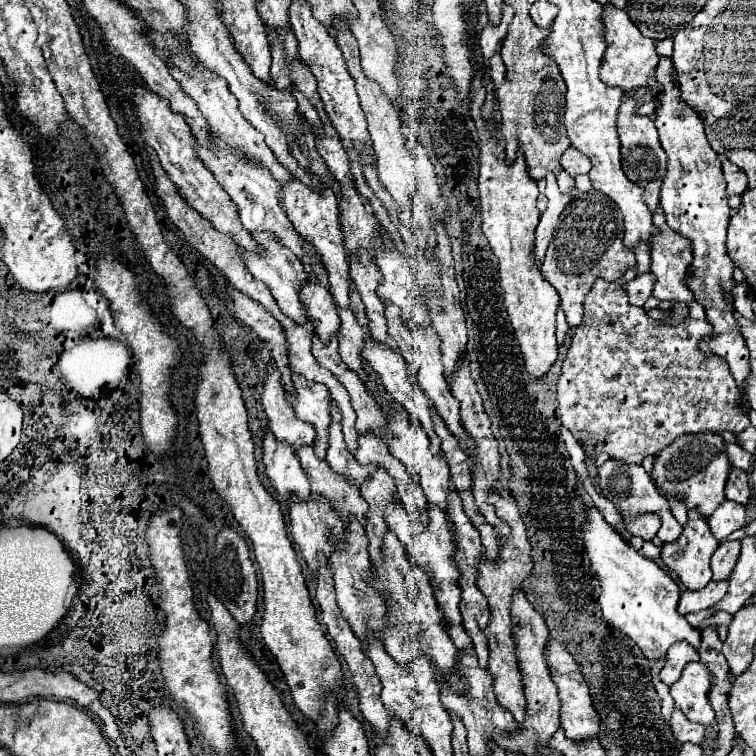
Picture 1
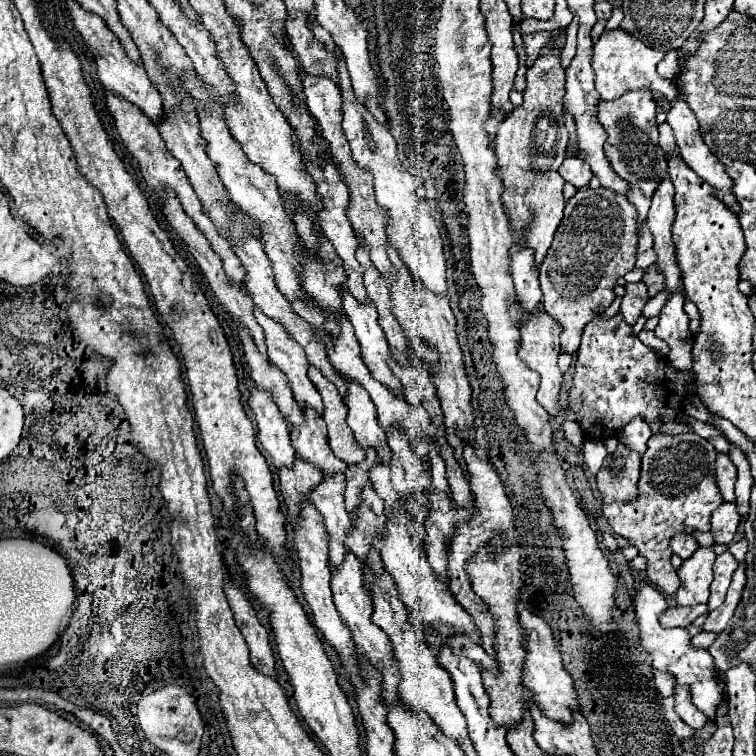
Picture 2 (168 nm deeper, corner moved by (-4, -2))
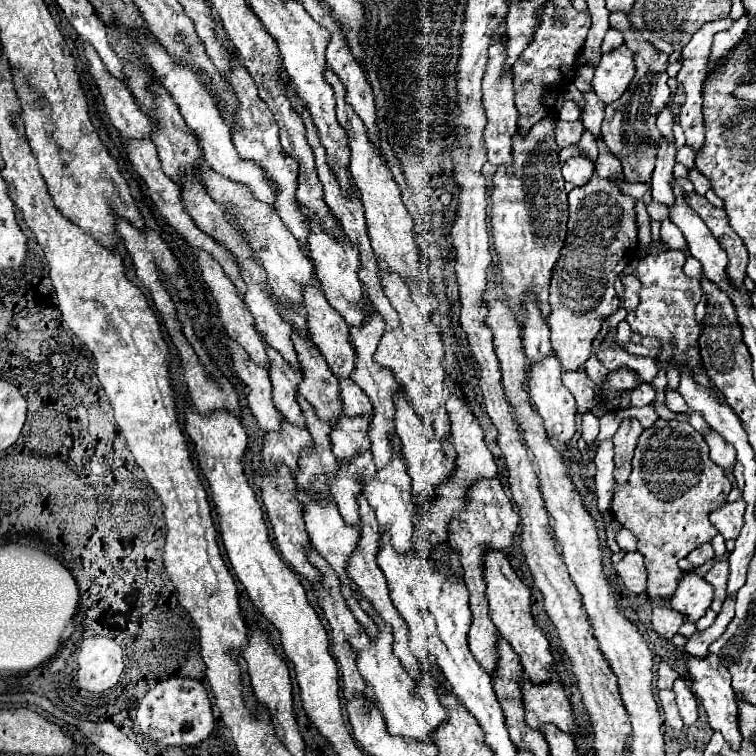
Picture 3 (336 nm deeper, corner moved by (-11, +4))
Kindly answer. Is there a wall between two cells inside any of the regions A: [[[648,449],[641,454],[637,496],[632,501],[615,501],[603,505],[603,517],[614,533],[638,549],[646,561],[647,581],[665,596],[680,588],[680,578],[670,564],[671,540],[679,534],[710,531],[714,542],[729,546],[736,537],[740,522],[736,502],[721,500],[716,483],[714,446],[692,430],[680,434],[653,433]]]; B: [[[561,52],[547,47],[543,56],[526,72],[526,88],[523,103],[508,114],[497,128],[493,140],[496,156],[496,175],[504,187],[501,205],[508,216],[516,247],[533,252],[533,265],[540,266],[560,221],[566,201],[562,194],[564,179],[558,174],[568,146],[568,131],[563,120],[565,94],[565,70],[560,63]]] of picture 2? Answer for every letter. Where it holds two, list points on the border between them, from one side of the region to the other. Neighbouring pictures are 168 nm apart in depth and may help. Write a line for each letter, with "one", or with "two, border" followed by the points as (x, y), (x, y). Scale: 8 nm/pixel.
A: two, border (724, 503), (711, 514), (710, 530)
B: one

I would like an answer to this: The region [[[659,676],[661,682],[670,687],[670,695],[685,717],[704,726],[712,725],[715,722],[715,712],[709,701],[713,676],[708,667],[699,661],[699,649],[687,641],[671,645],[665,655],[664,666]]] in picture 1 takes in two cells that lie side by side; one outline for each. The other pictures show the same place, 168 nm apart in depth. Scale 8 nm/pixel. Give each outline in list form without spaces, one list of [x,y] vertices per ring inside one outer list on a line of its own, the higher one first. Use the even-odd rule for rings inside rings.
[[[680,641],[671,645],[665,655],[664,666],[660,671],[661,682],[668,687],[676,683],[680,679],[685,665],[692,661],[699,661],[699,649],[687,641]]]
[[[701,661],[685,665],[680,679],[670,686],[669,692],[676,706],[690,721],[704,726],[715,722],[715,712],[709,701],[713,676]]]

